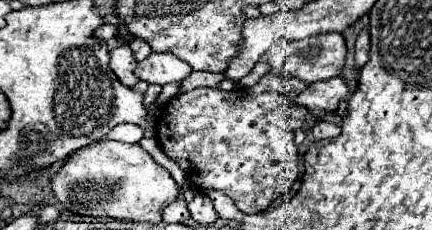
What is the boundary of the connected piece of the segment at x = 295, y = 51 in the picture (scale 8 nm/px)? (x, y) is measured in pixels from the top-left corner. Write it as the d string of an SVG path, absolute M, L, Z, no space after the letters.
M339 32L309 36L303 40L279 40L263 54L263 62L271 66L273 74L295 76L305 80L307 84L329 80L331 76L339 76L341 70L345 68L345 58L347 58L347 46L345 40L341 40Z

